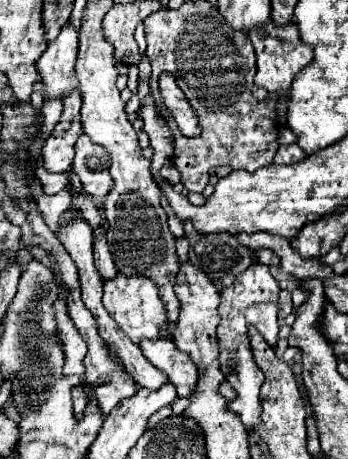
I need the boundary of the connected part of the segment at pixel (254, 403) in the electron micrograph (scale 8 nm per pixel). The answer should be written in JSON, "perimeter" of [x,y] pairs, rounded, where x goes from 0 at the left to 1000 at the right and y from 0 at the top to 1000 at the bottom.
{"perimeter":[[[750,573],[716,577],[716,586],[698,599],[675,603],[670,621],[658,621],[635,634],[635,664],[629,664],[635,704],[629,704],[629,717],[624,717],[629,756],[635,756],[629,791],[635,791],[635,804],[652,821],[652,830],[681,852],[681,869],[658,878],[658,891],[693,908],[704,935],[721,935],[721,930],[744,926],[744,904],[750,904],[744,847],[761,830],[750,804],[739,800],[739,791],[721,773],[710,717],[716,717],[716,708],[739,712],[739,721],[761,734],[761,743],[773,752],[784,752],[784,756],[796,752],[796,725],[802,725],[796,647],[802,647],[802,634],[807,630],[802,630],[796,612],[784,608],[784,599],[773,595],[773,582],[761,582]]]}

